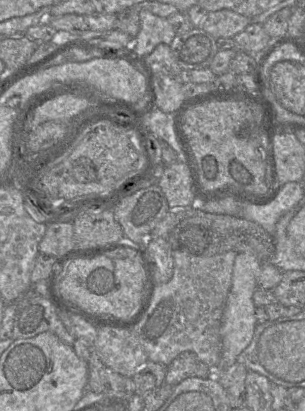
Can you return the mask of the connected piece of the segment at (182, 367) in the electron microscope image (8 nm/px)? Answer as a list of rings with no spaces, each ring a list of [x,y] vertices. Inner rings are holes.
[[[182,352],[168,366],[165,383],[175,386],[190,377],[208,378],[214,375],[204,362],[193,352]]]

